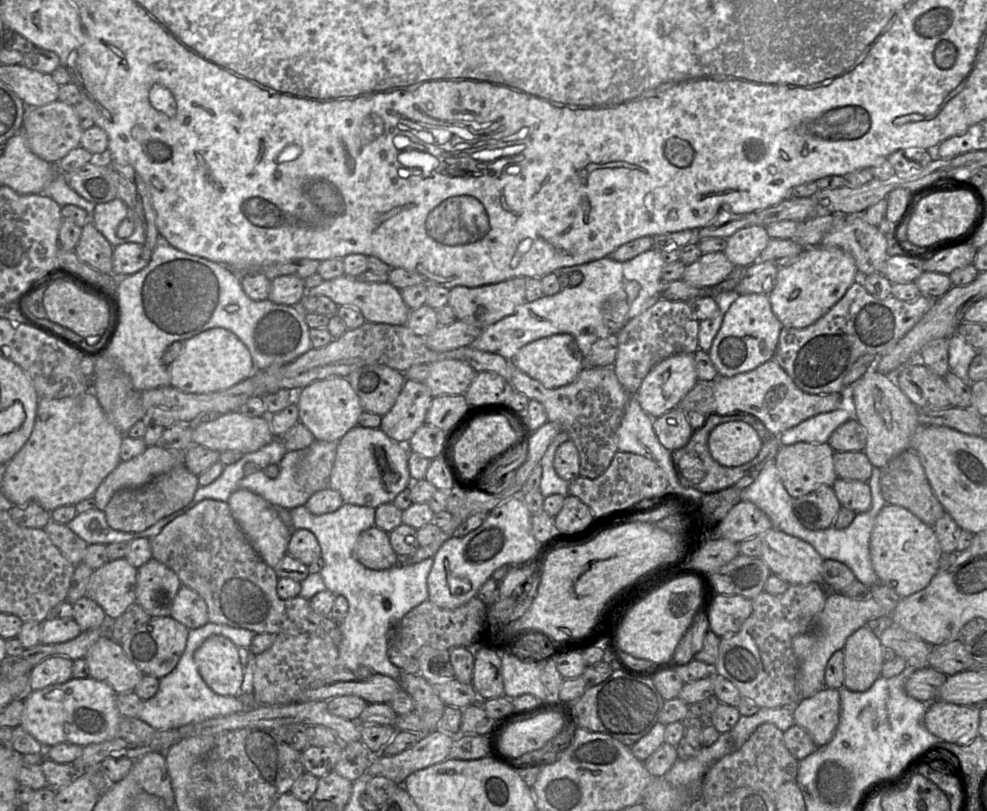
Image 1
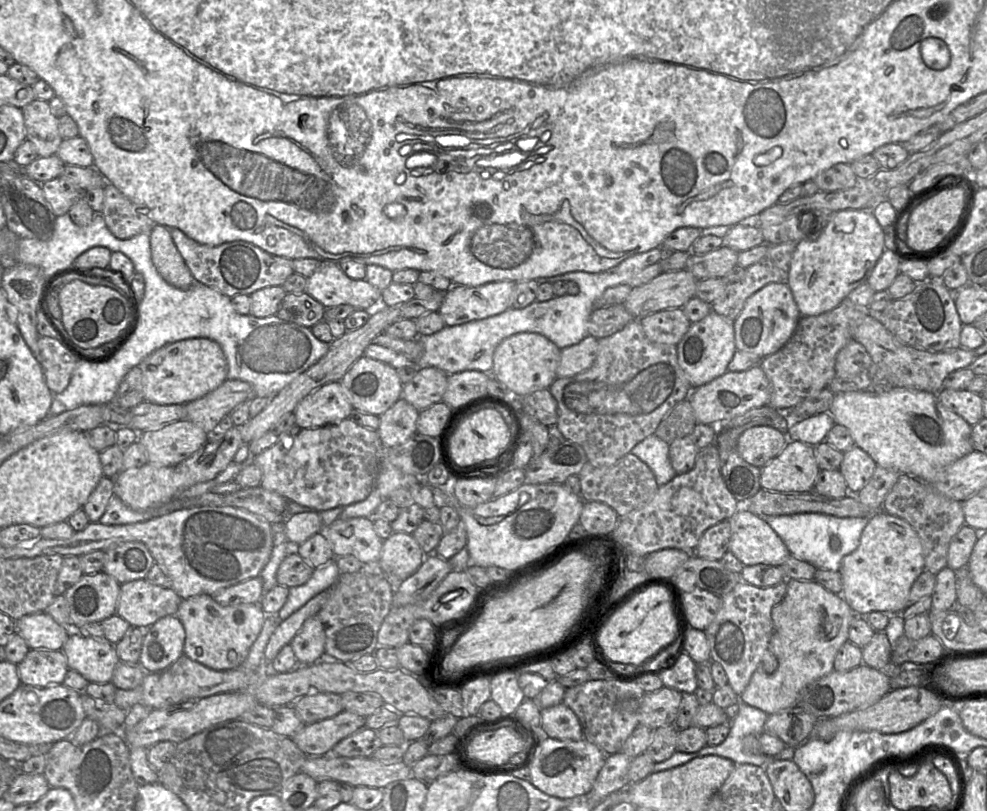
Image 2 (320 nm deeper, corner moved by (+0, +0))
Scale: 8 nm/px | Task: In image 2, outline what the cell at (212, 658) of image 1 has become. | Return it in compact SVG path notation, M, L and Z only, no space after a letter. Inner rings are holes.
M208 594L182 599L175 616L183 624L186 633L183 654L215 671L227 671L238 668L246 660L253 643L260 634L266 615L260 604L222 606Z

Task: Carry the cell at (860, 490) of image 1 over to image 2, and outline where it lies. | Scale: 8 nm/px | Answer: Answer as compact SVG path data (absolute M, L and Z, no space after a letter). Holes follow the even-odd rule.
M854 445L845 451L839 470L846 481L849 493L857 494L862 490L876 467L876 462L859 446Z

